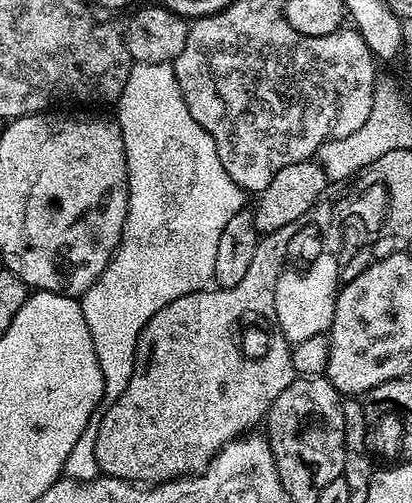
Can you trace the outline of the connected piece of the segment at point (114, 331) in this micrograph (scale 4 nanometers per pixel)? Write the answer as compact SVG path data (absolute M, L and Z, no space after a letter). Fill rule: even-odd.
M134 64L131 75L127 79L127 87L123 87L123 95L115 102L116 109L115 120L123 135L125 162L127 163L127 175L129 176L127 219L123 227L121 242L117 245L117 249L109 261L109 266L99 275L99 279L95 283L91 283L88 291L81 294L79 298L83 319L87 319L87 331L91 331L91 339L95 343L95 355L99 359L99 367L103 371L103 379L105 380L104 400L109 403L117 401L119 395L123 395L123 391L127 391L127 383L135 369L137 339L141 336L143 327L147 327L149 320L163 307L167 307L167 303L171 303L188 293L200 293L202 289L206 288L213 281L215 255L219 251L219 239L223 235L223 227L227 227L227 222L233 215L242 212L246 208L245 200L247 200L245 190L237 186L235 179L231 179L231 175L223 167L223 163L219 159L219 151L215 147L215 138L207 131L203 131L203 127L199 127L199 123L195 123L195 119L191 119L191 111L187 111L187 103L183 103L181 92L179 91L179 83L175 79L175 71L172 64Z

